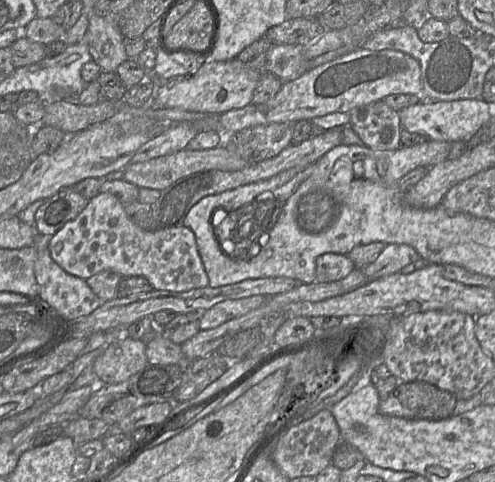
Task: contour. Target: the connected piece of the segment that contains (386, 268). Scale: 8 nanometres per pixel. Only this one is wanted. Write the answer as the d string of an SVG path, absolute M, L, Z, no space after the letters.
M388 243L379 256L363 270L367 281L398 273L406 265L420 259L418 252L407 244Z

